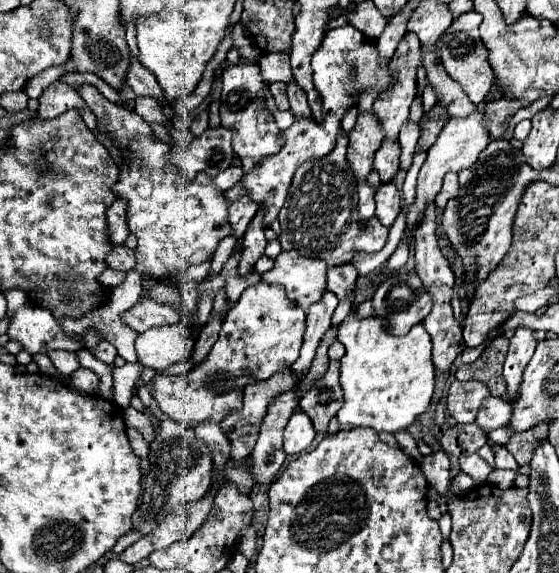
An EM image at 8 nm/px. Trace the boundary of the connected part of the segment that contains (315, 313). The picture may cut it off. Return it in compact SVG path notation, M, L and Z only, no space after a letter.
M325 290L323 296L321 296L321 300L309 306L309 310L307 310L305 340L303 340L303 348L301 348L299 358L293 362L293 370L305 374L311 368L317 344L323 338L325 330L331 326L331 314L333 314L333 310L335 310L337 304L339 304L339 298L333 292Z

